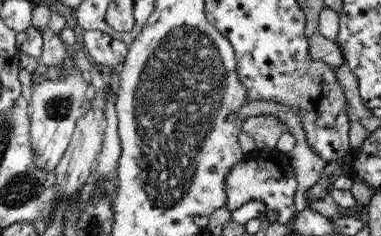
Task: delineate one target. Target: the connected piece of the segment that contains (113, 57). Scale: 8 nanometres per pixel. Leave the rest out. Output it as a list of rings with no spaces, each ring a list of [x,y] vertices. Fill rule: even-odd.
[[[100,30],[86,31],[82,35],[82,41],[84,51],[95,60],[98,67],[114,67],[124,63],[129,50],[128,44]]]

